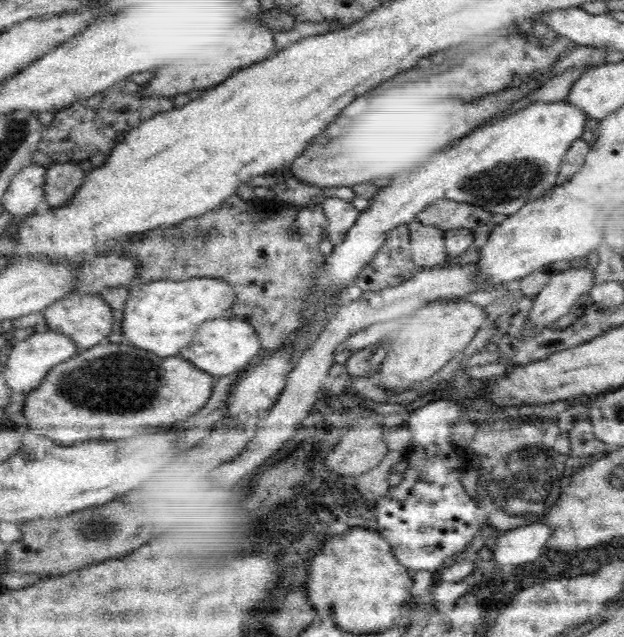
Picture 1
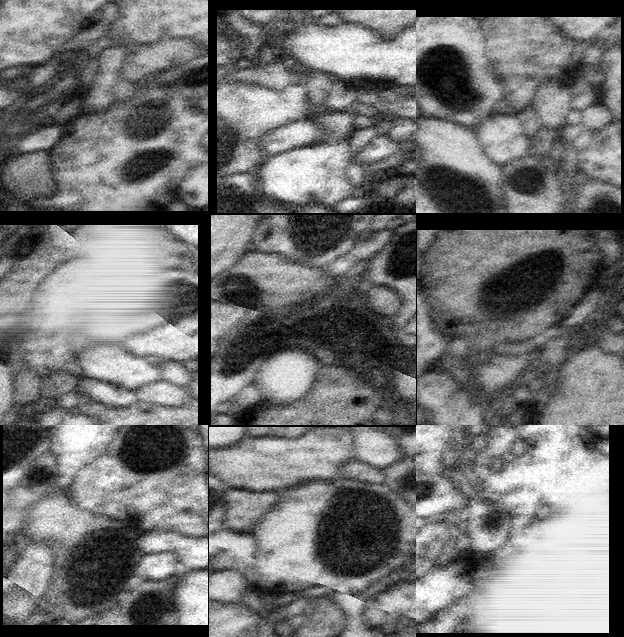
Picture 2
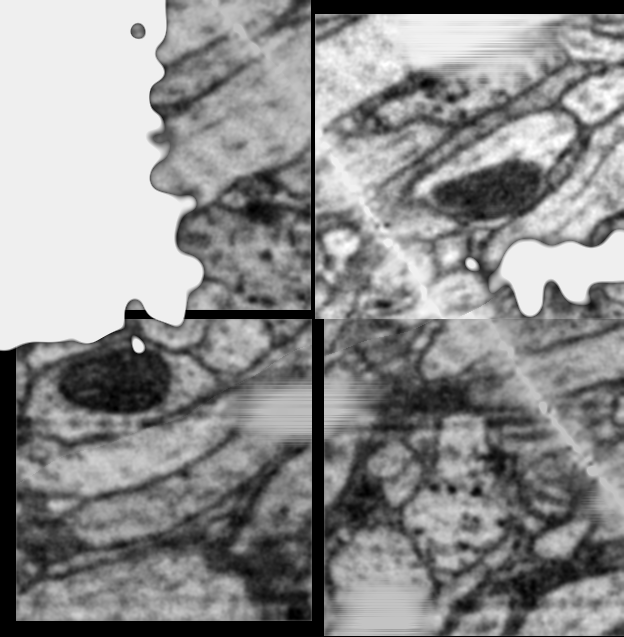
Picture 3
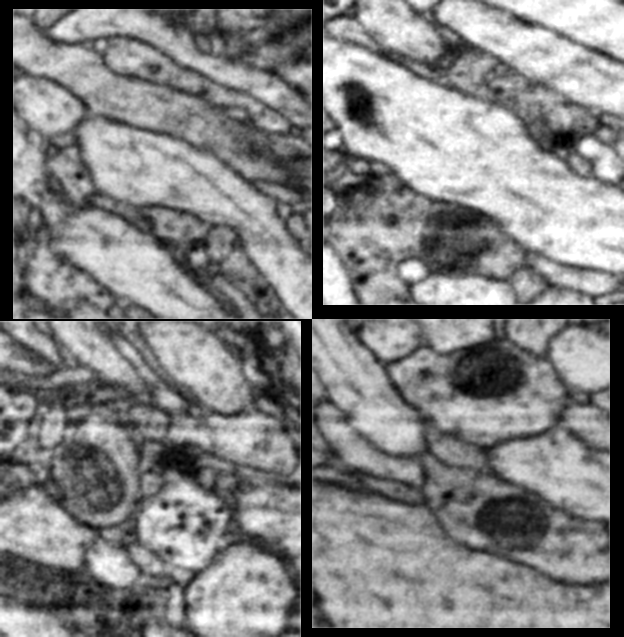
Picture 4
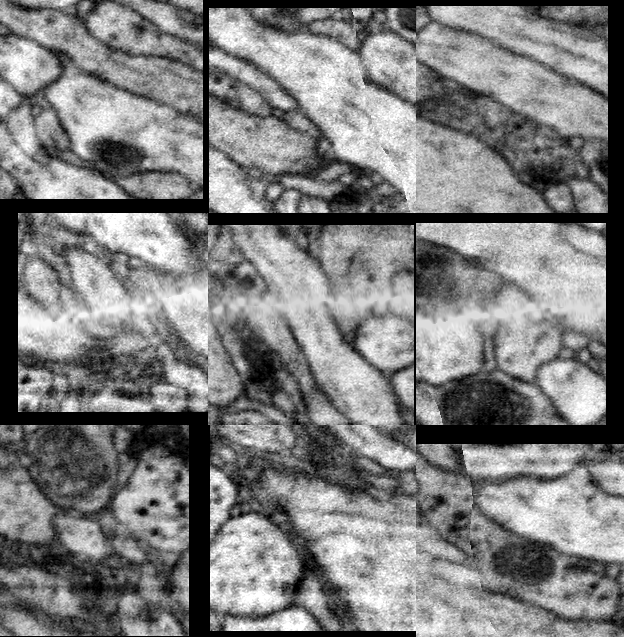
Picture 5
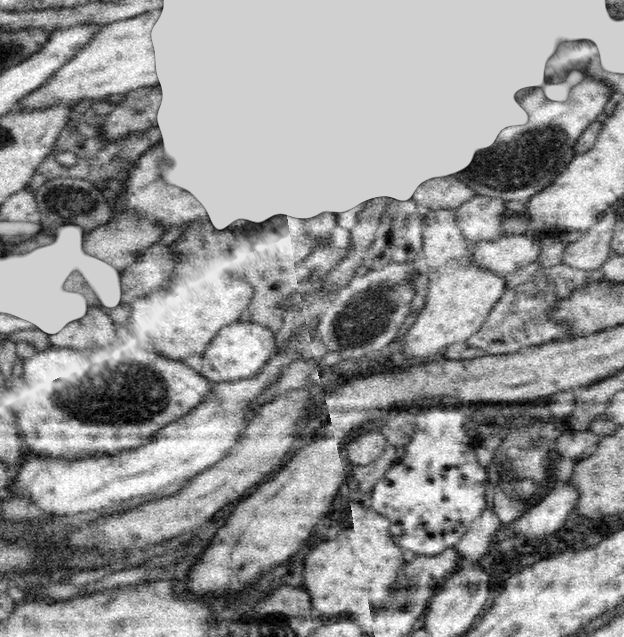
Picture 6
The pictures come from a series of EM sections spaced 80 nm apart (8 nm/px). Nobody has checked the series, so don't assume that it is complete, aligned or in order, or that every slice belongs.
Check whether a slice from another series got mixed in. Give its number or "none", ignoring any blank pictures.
2

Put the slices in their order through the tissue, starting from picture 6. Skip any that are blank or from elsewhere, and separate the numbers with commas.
6, 3, 1, 5, 4

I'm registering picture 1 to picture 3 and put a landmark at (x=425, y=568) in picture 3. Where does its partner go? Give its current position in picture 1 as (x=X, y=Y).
(x=395, y=568)

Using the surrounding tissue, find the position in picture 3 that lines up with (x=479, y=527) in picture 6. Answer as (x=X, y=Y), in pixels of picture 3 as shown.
(x=504, y=544)

